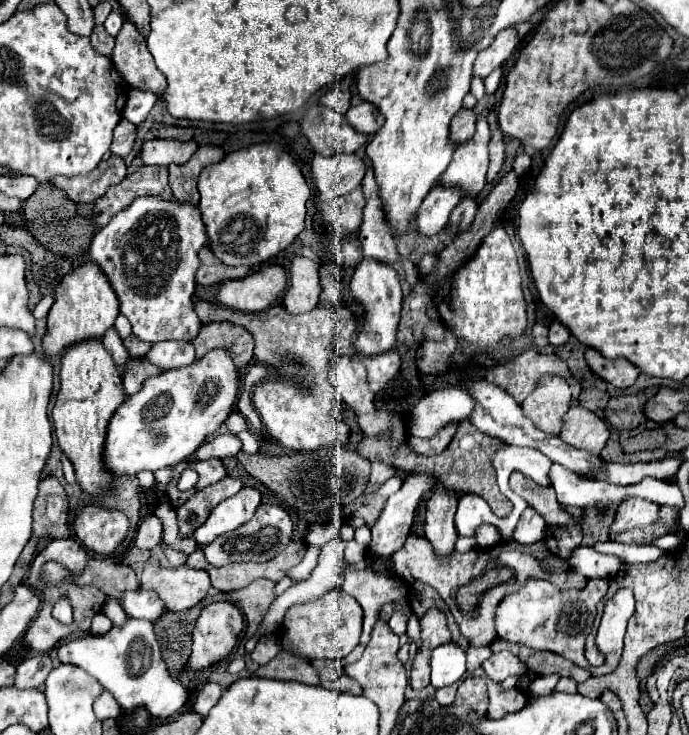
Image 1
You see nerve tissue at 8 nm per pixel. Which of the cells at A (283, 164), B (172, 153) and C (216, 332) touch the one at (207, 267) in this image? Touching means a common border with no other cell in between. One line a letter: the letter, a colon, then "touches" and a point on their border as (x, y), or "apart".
A: touches (228, 264)
B: apart
C: apart

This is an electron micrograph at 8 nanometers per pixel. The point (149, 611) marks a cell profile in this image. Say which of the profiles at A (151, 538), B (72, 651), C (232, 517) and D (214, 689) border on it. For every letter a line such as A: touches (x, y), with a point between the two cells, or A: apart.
A: apart
B: touches (143, 618)
C: apart
D: apart

